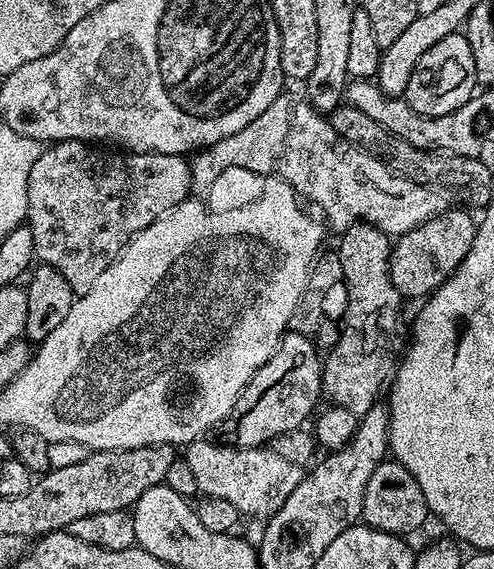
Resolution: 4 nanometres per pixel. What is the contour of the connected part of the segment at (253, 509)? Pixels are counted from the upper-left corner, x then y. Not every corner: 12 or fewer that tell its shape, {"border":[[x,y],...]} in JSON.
{"border":[[200,438],[187,472],[203,496],[266,518],[305,472],[269,446]]}

